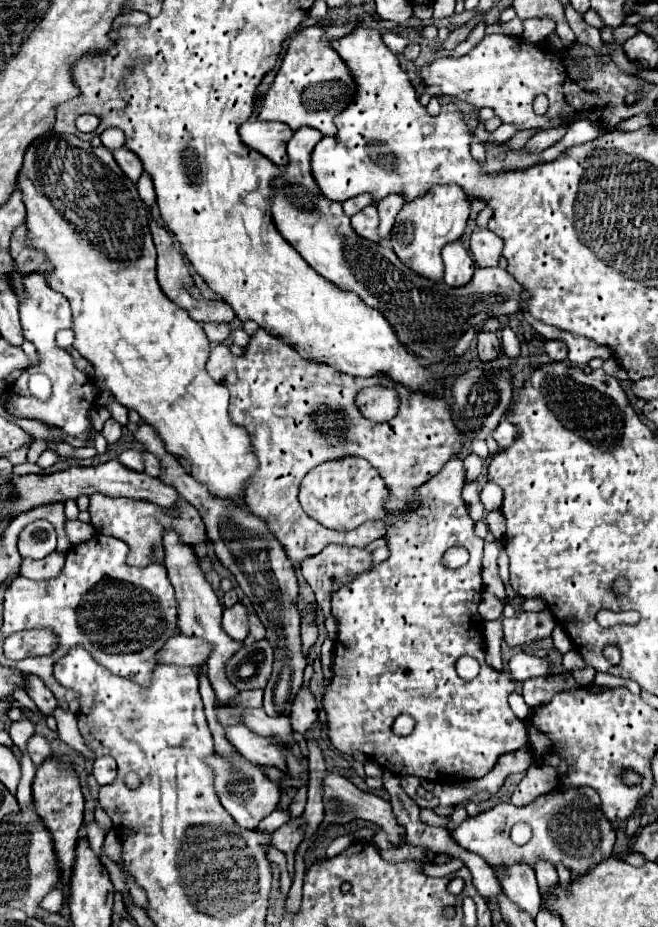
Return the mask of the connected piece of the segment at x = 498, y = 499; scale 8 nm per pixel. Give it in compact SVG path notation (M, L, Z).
M488 482L488 484L482 488L480 498L482 498L482 504L484 504L484 508L486 508L488 512L490 512L490 510L500 510L500 506L502 506L502 490L500 490L496 484L492 484L492 482Z

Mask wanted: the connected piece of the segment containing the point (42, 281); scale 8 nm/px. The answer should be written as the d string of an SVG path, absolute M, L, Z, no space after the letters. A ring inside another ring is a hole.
M30 274L28 280L24 280L28 298L20 302L20 320L22 320L22 330L24 338L30 342L48 342L46 350L58 348L56 346L56 332L62 328L68 328L72 320L70 304L64 296L56 294L44 276Z

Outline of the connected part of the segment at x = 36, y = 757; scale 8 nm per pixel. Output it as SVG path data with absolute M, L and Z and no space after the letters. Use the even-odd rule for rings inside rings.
M34 734L34 736L28 738L28 742L26 742L26 752L30 754L34 766L40 766L42 760L46 760L48 756L52 756L52 750L50 750L48 740L46 740L44 736L38 736L38 734Z

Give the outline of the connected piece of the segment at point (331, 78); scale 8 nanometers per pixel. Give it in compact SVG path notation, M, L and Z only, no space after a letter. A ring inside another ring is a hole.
M306 26L290 40L282 66L264 96L264 104L258 114L260 120L280 120L292 130L310 126L320 130L324 136L334 136L338 132L334 118L354 100L356 82L350 68L344 66L344 60L330 46L330 40L322 40L322 36L324 28Z

